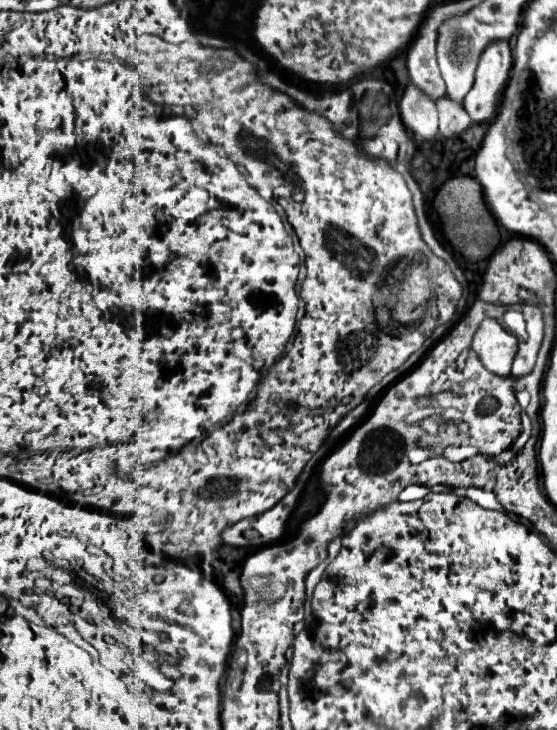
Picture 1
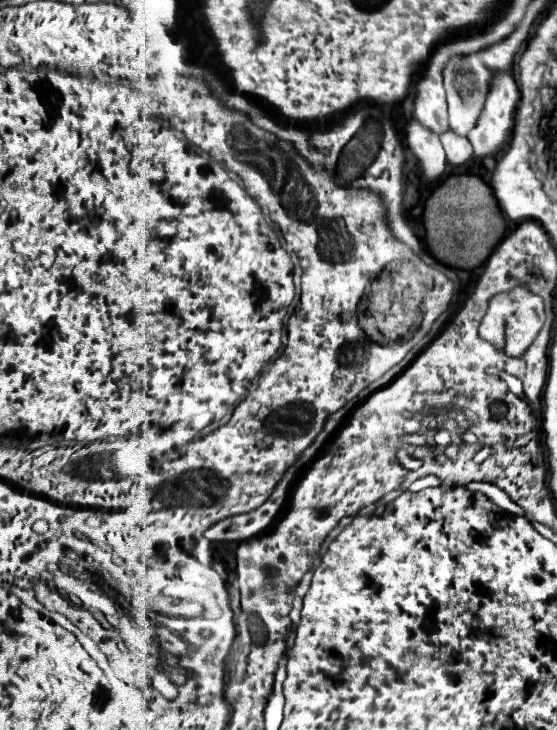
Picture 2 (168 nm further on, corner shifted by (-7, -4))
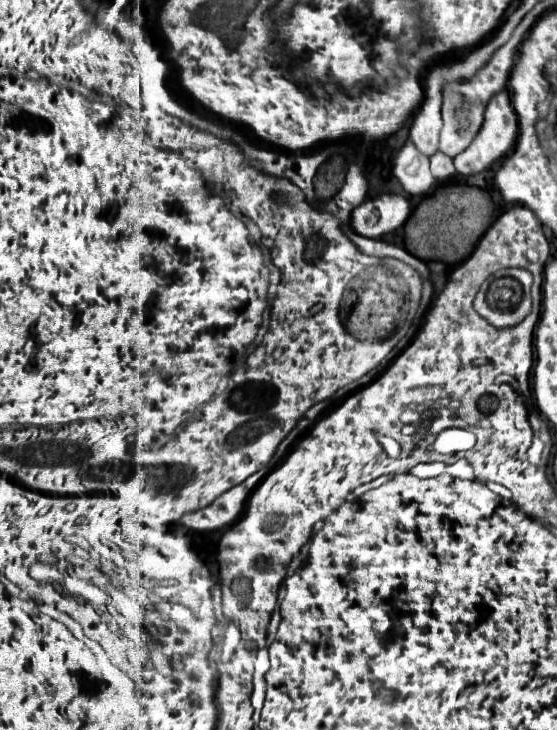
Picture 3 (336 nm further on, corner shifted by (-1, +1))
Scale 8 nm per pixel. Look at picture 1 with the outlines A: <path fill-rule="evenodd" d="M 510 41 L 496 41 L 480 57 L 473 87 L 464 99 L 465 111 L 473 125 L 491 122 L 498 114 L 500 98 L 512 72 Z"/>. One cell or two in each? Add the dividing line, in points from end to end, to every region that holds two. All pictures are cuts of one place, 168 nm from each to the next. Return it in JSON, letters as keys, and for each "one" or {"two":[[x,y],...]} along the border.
{"A":"one"}

